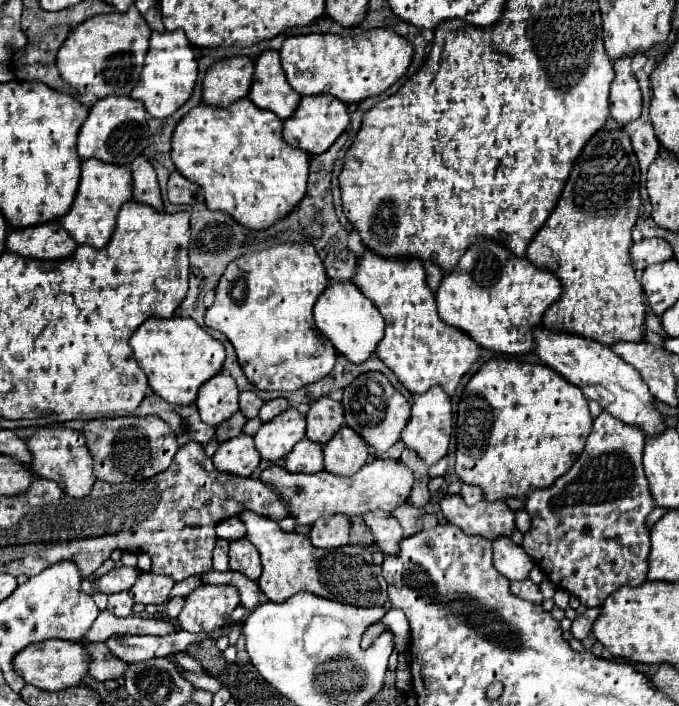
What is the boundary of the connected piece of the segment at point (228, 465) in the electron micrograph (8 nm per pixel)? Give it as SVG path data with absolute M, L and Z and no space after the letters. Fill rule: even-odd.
M238 434L222 442L214 454L214 466L222 472L230 472L236 476L252 476L260 464L260 454L254 446L252 436Z

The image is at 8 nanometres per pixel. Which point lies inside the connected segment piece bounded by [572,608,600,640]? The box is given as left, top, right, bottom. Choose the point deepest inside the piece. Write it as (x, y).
(582, 625)

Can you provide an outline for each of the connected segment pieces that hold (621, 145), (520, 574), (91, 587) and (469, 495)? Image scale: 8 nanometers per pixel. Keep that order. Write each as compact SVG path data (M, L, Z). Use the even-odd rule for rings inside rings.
M610 116L606 124L582 148L566 180L566 186L558 198L556 208L528 244L526 258L538 268L552 270L562 284L562 296L544 312L542 324L546 328L580 334L598 340L606 346L618 340L644 338L646 306L642 302L642 284L636 280L634 266L630 260L632 226L636 224L640 210L638 182L640 182L640 168L630 138L626 136L624 128Z
M498 536L498 540L492 542L494 548L494 566L496 570L506 576L508 580L524 580L528 578L528 572L532 570L534 562L524 552L522 546L514 544L506 536Z
M120 566L114 568L110 572L106 572L98 584L92 584L88 580L82 582L82 592L92 594L92 592L104 592L104 594L114 594L114 592L122 592L122 590L130 590L134 586L134 582L138 580L138 576L142 574L142 570L138 566Z
M464 484L462 486L462 490L460 490L460 496L466 500L466 504L476 504L476 502L480 502L484 496L482 496L482 490L478 490L478 488L474 488L474 486L470 486L470 484Z

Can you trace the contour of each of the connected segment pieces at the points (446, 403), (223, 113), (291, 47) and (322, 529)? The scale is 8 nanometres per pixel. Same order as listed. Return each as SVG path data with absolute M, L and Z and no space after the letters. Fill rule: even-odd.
M434 386L430 388L430 392L424 392L422 396L414 396L412 400L412 416L406 424L406 428L402 430L402 442L416 450L420 454L420 458L426 462L426 466L436 464L442 456L446 456L448 452L448 444L450 444L450 432L452 432L452 404L450 404L450 396L446 396L446 392L442 392L442 388Z
M240 98L226 108L198 104L192 108L172 132L170 158L176 170L204 190L210 210L224 210L246 228L268 228L278 218L292 212L306 192L310 154L292 148L282 138L282 120L270 110L256 108L248 98Z
M370 30L358 36L298 34L288 36L280 50L280 62L292 88L302 94L332 94L350 104L388 90L404 76L412 60L412 44L392 30Z
M326 516L314 522L310 540L318 548L338 548L348 544L350 520L346 516Z

